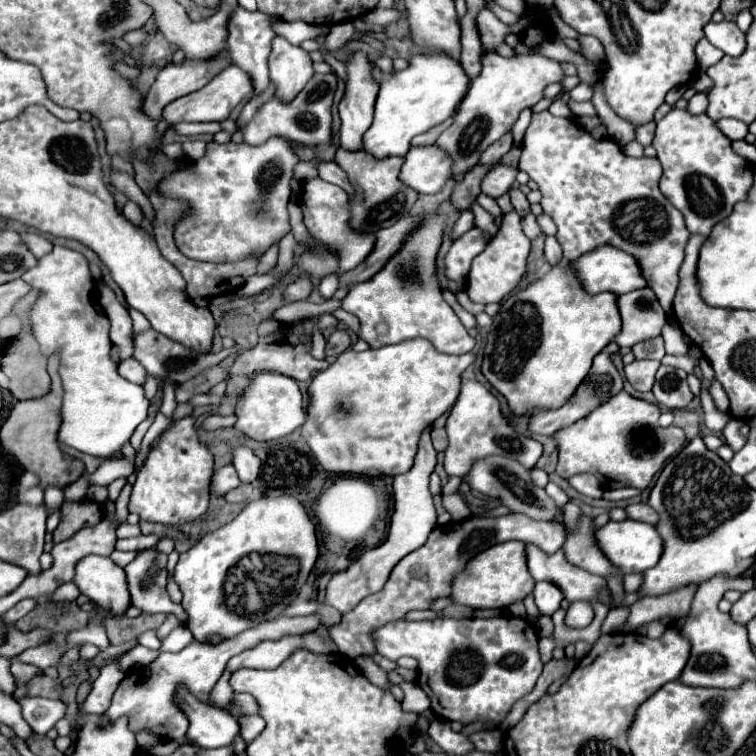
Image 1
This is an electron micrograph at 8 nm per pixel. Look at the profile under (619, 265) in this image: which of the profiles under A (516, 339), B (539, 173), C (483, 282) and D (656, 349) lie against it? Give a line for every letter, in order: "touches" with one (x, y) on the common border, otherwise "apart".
A: touches (584, 289)
B: touches (621, 250)
C: apart
D: apart

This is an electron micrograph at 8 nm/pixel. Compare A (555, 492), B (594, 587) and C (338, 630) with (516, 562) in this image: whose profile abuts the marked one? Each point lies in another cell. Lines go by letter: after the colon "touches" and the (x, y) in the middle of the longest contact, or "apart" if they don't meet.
A: apart
B: touches (527, 565)
C: touches (480, 552)

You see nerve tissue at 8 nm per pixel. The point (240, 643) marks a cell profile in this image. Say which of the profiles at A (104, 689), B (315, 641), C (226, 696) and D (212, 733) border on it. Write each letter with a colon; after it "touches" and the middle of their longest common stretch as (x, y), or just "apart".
A: touches (114, 692)
B: touches (267, 639)
C: touches (214, 686)
D: touches (183, 710)

